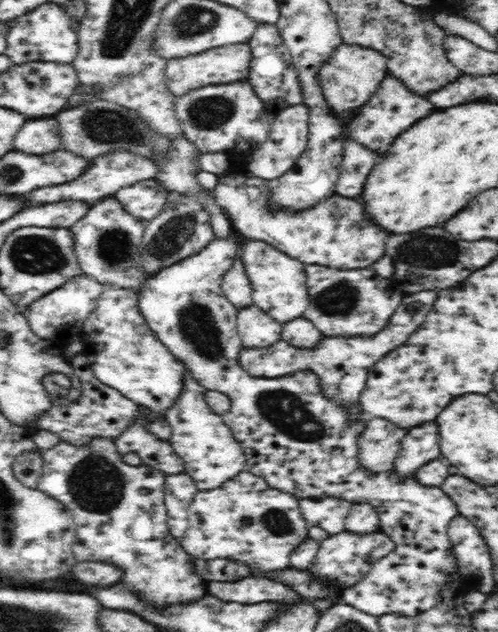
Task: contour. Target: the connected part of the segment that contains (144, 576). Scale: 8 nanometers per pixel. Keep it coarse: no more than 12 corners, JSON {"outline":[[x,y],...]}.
{"outline":[[115,440],[40,452],[77,561],[156,608],[208,593],[170,535],[165,475]]}

